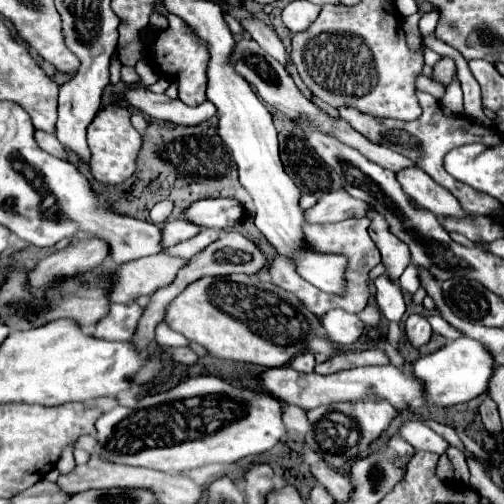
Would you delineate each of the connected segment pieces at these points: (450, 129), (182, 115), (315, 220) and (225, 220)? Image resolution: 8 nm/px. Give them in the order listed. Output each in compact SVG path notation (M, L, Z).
M417 92L417 98L419 98L419 104L423 108L423 114L413 120L413 122L399 122L399 120L379 120L379 118L373 118L373 116L367 116L367 114L361 114L357 112L355 108L337 108L339 116L343 120L347 120L357 132L361 132L363 136L371 138L373 142L377 144L383 144L403 156L407 156L411 162L415 162L423 172L427 172L437 184L441 184L443 188L447 188L461 204L461 208L469 214L481 214L481 216L493 216L493 212L501 210L501 202L491 198L491 196L483 196L479 192L475 192L475 188L455 180L453 176L447 174L445 166L443 166L443 160L445 160L445 154L449 150L453 150L455 146L463 146L463 144L471 144L471 142L483 142L485 146L497 146L497 142L501 142L499 134L477 124L475 120L467 118L467 116L445 116L439 102L429 96L429 94L423 94L423 92Z
M143 88L121 92L119 98L125 100L131 108L149 116L151 120L167 120L167 122L183 124L183 126L201 124L213 118L217 112L217 108L209 100L205 100L201 106L191 108L183 104L181 100L169 100L165 94L153 94Z
M343 190L327 192L313 208L305 210L305 224L331 224L339 222L351 216L365 216L369 204L363 204L361 200L355 200L353 196L347 196Z
M217 198L217 200L197 200L187 206L183 220L213 228L213 230L227 230L243 218L243 206L235 198Z

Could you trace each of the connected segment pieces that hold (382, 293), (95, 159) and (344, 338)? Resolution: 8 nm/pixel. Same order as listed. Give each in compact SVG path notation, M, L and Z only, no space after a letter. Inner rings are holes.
M381 274L379 278L373 280L377 294L375 294L375 304L379 308L379 312L393 322L399 322L405 314L405 302L403 302L403 294L401 288L395 280L391 280L387 274Z
M111 104L102 108L87 128L87 142L91 148L91 170L103 184L119 184L127 180L135 170L135 158L141 148L141 134L131 126L131 114L126 107Z
M339 308L323 314L321 324L327 332L327 338L335 344L353 344L365 332L365 324L359 320L359 316L343 312Z

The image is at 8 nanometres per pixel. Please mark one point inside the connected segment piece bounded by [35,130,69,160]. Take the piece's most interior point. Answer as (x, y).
(47, 141)

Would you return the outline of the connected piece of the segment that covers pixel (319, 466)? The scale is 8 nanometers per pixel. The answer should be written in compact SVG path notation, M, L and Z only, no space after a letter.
M323 458L311 468L311 472L317 478L317 482L323 484L331 492L331 496L335 500L347 500L347 494L351 492L351 482L347 476L343 476L337 470L333 470L331 466L327 466L323 462Z

